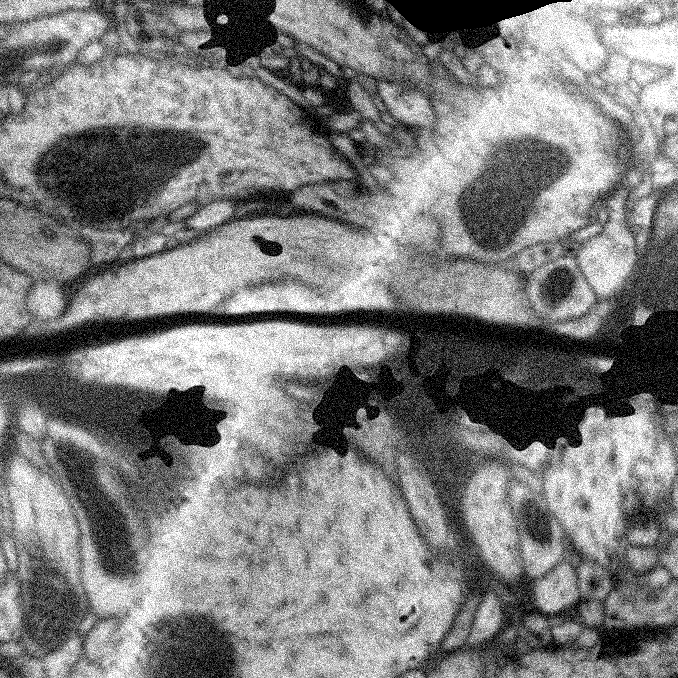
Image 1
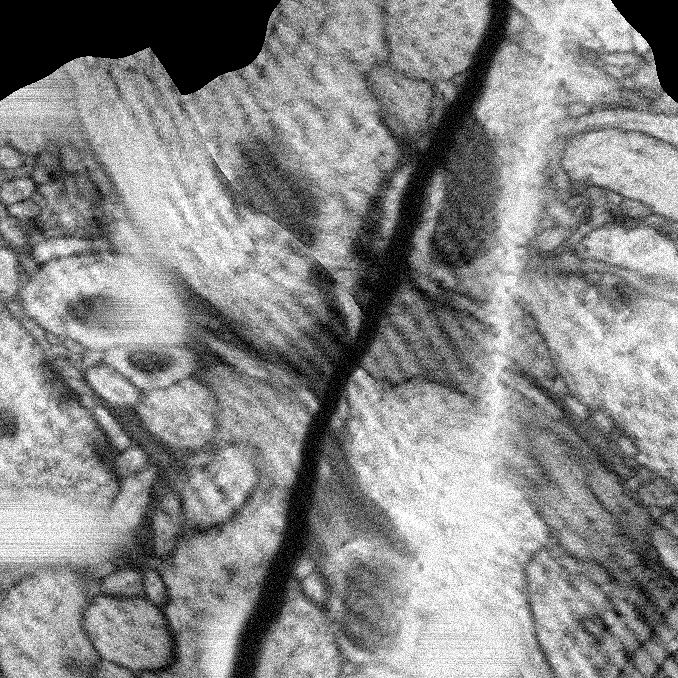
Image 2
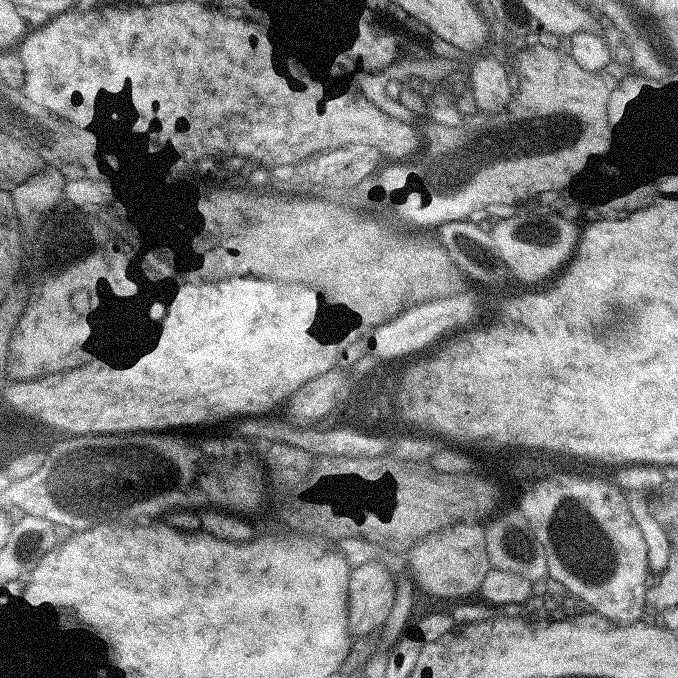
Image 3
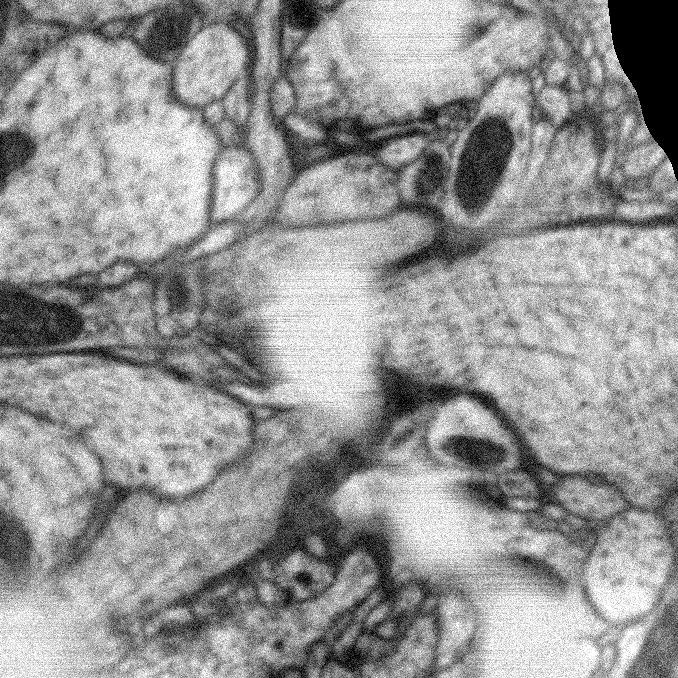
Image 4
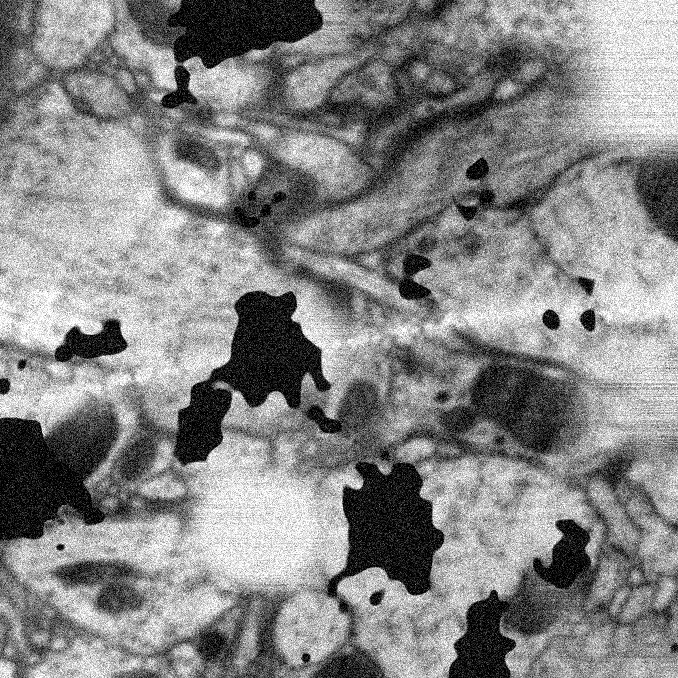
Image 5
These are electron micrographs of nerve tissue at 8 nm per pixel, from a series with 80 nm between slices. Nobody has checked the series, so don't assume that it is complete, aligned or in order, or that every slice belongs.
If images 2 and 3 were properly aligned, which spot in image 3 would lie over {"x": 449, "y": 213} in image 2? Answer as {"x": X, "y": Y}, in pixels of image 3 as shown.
{"x": 474, "y": 174}

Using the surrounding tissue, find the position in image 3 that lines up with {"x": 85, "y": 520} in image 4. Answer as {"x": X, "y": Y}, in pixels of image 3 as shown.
{"x": 152, "y": 261}

